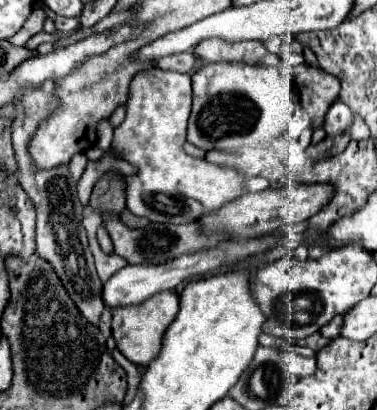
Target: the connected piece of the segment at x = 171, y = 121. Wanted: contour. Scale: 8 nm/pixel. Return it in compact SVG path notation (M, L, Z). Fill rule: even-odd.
M155 66L141 70L131 80L127 116L123 124L115 128L111 142L111 150L121 152L121 158L137 168L133 176L125 176L126 208L131 214L145 216L151 222L189 224L245 192L243 174L185 154L183 144L189 112L189 74L165 72Z

